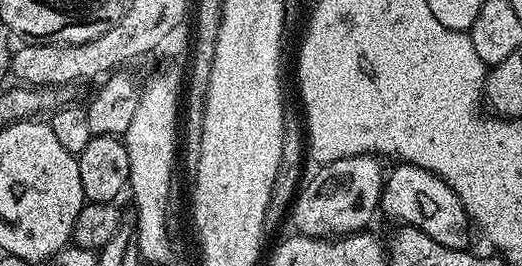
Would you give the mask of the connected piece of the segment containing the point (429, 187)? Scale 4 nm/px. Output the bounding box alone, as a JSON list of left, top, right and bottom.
[379,164,471,250]

